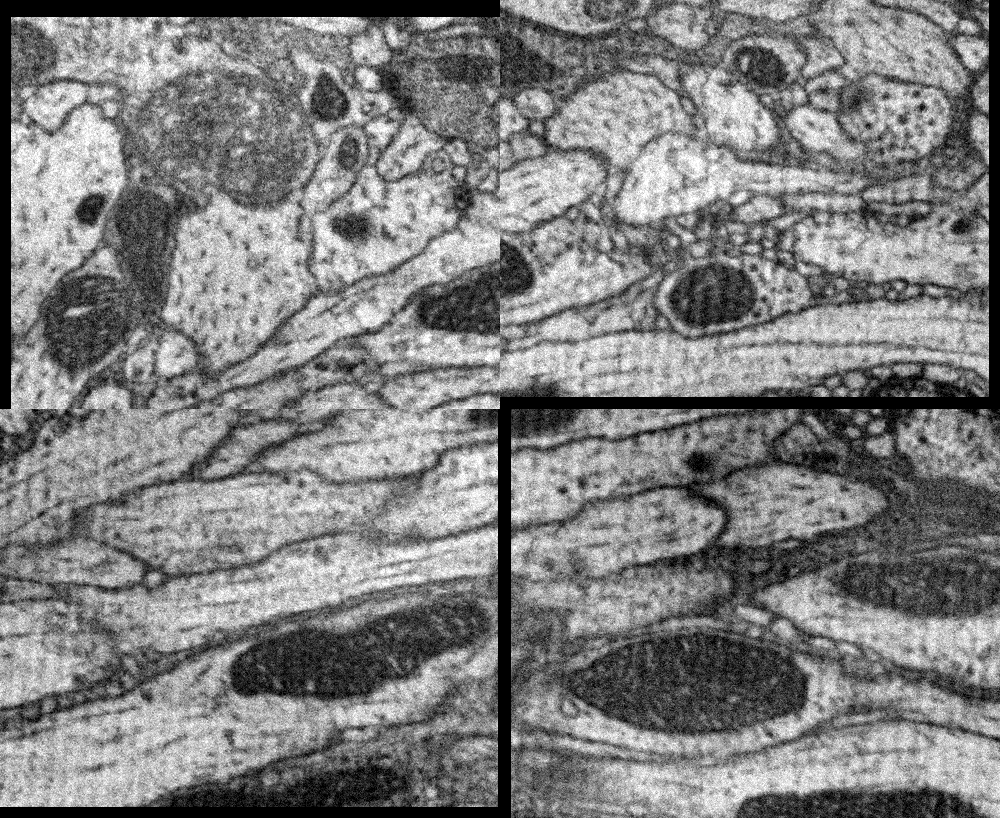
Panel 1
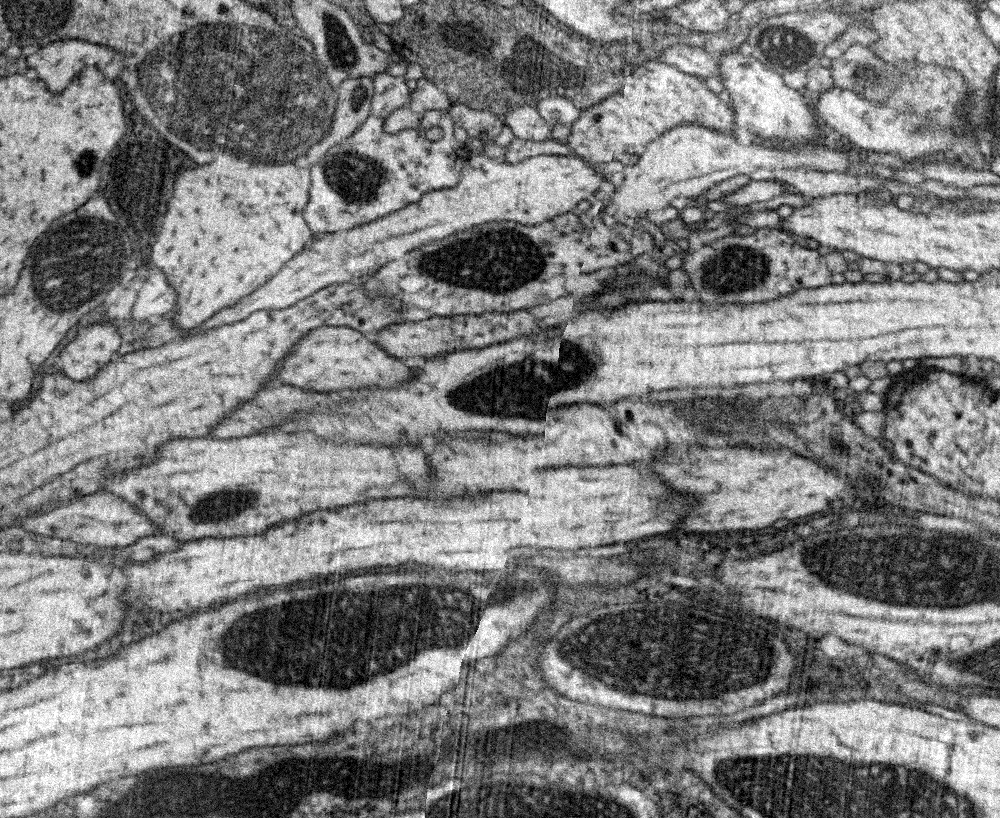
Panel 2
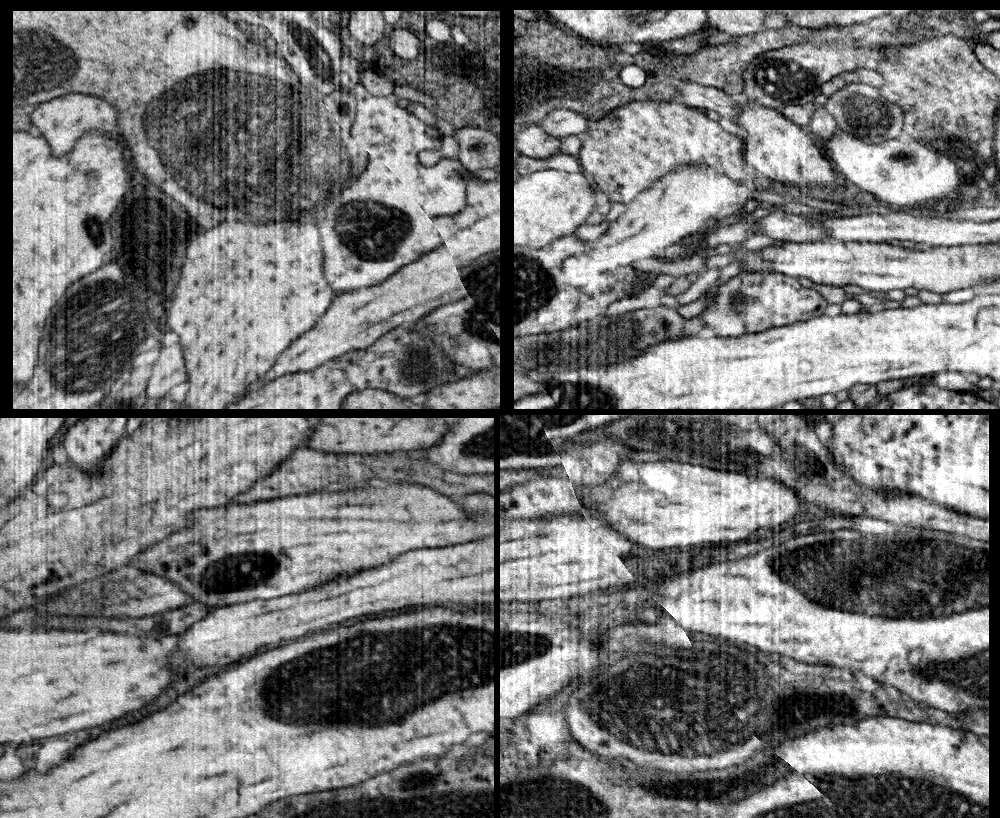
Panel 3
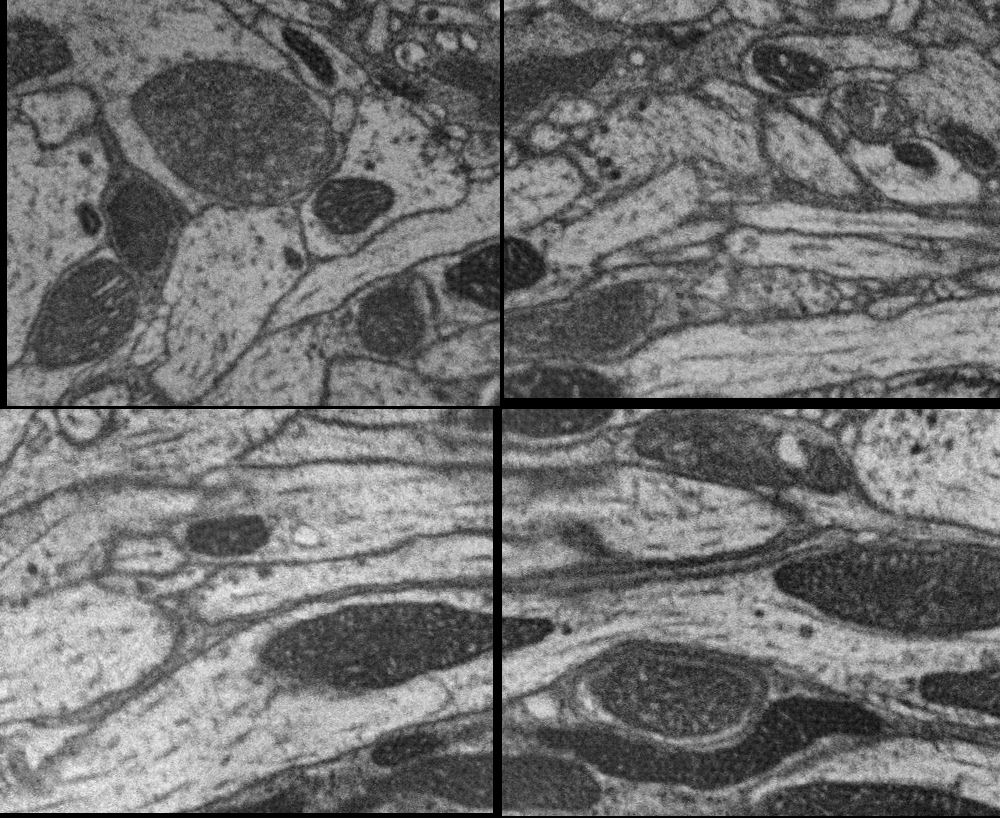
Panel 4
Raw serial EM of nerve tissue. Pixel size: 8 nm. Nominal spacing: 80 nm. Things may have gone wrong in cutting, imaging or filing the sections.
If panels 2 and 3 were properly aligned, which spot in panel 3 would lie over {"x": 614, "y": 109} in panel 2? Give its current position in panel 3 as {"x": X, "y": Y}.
{"x": 617, "y": 115}

